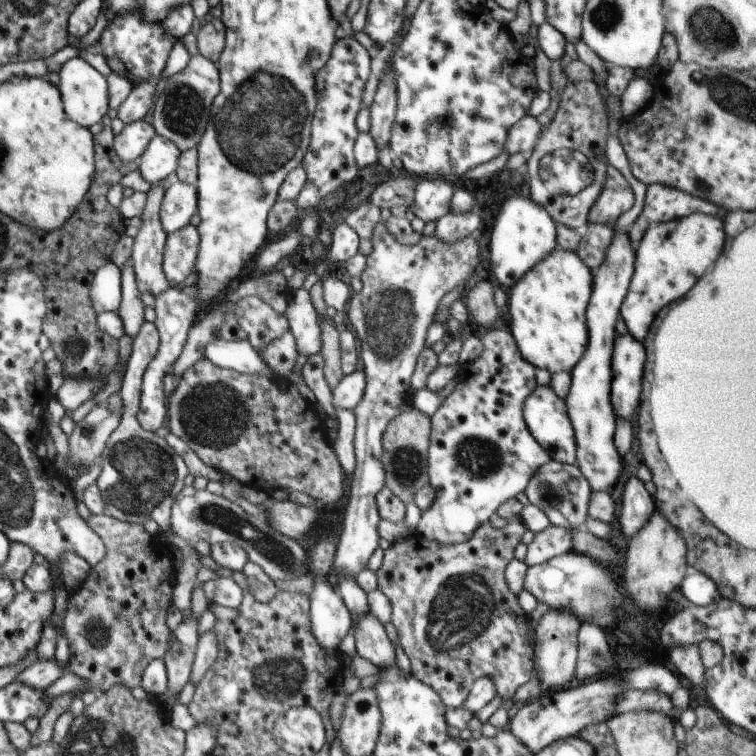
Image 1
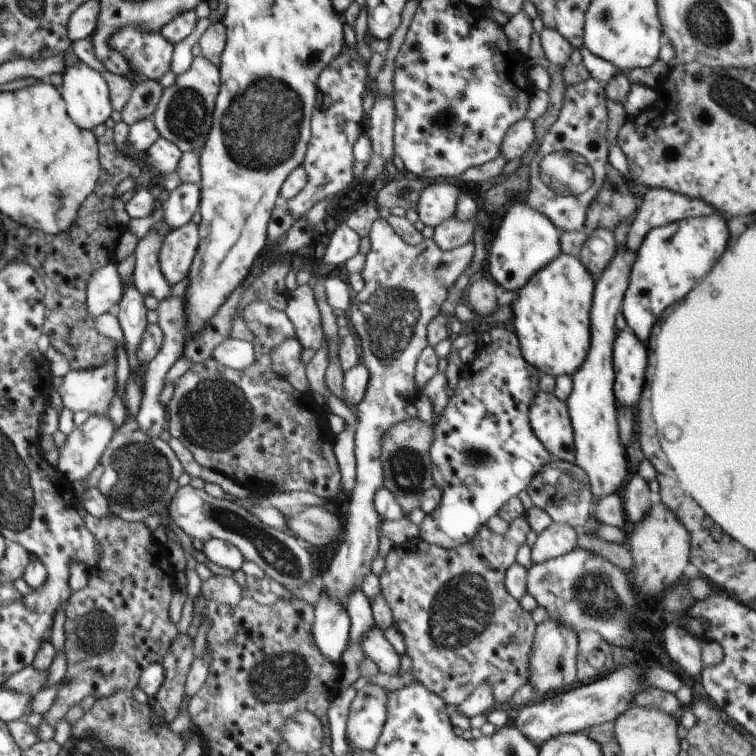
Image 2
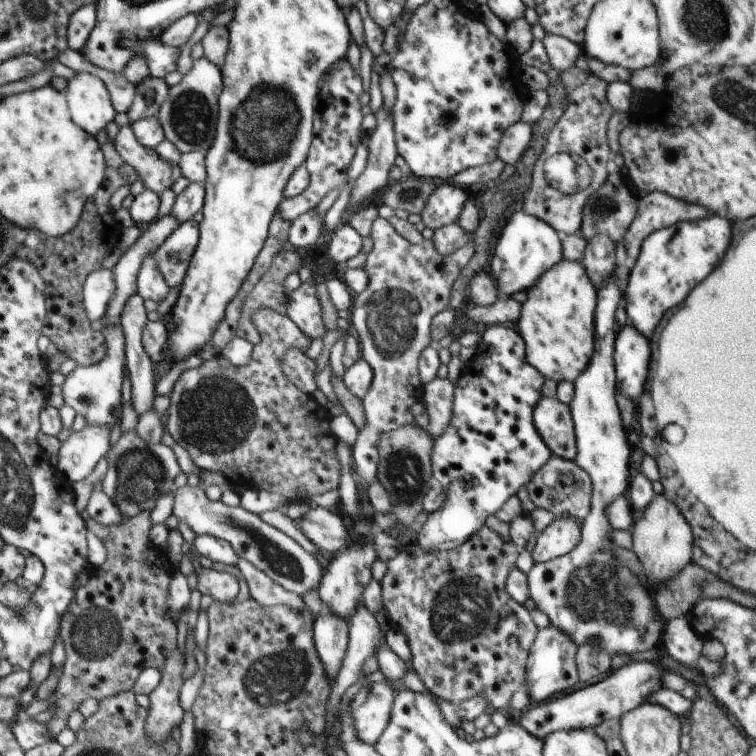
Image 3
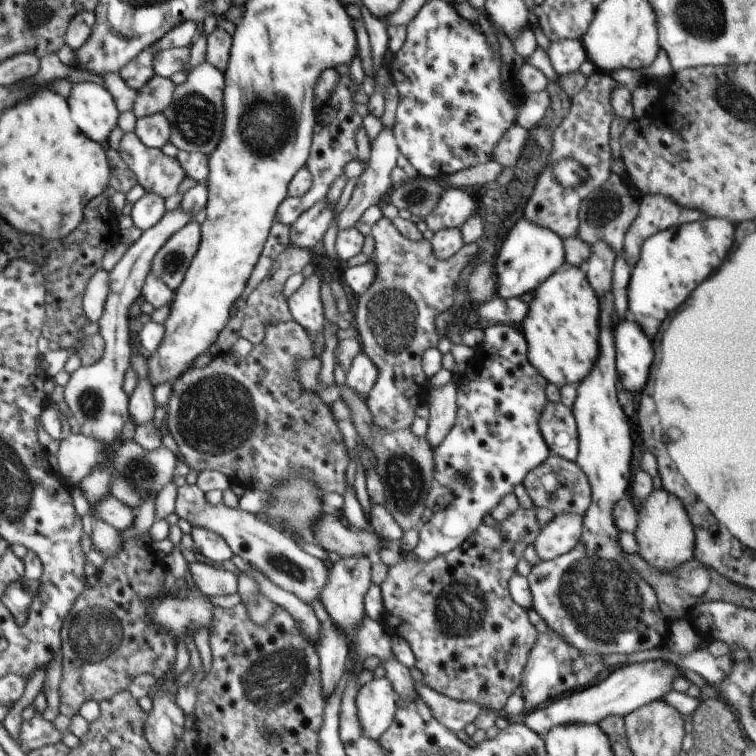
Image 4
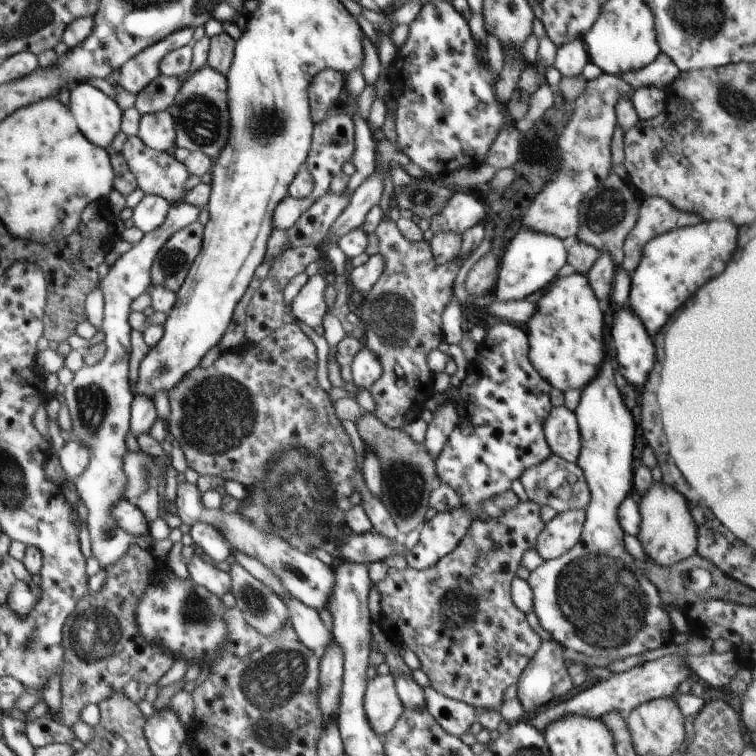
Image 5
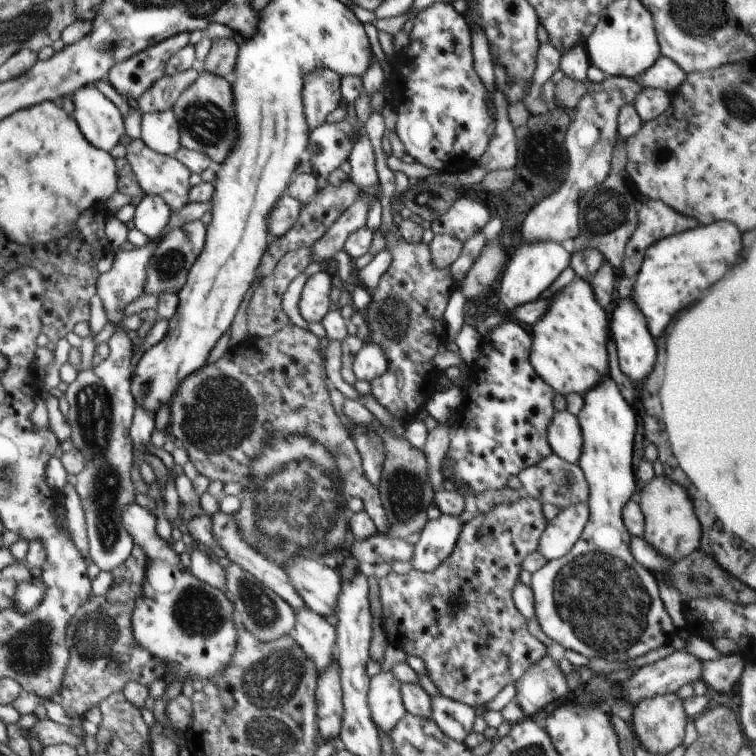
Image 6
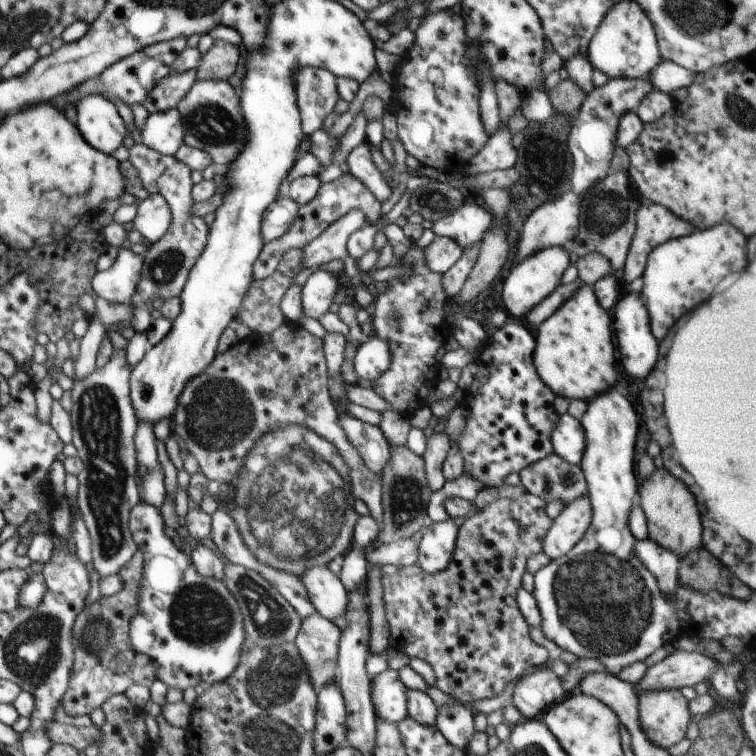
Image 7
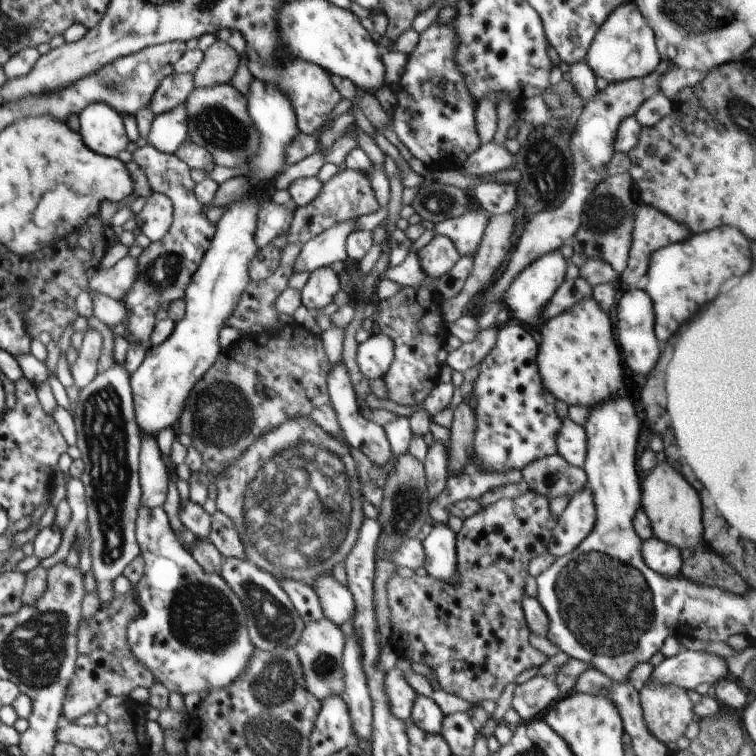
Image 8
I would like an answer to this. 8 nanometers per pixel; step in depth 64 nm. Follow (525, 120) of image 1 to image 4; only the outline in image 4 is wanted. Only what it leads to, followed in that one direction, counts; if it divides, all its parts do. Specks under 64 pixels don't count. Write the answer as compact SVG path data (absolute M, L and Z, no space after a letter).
M515 122L496 143L492 160L500 163L503 168L513 168L518 158L520 158L527 140L528 130Z

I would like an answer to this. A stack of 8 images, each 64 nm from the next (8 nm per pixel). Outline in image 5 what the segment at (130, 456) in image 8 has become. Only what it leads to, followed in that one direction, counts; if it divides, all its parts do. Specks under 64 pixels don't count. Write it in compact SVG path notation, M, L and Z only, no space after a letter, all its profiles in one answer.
M186 202L171 207L164 224L155 231L146 233L139 243L132 245L132 249L122 254L109 268L108 274L100 279L99 289L104 297L104 318L100 329L103 330L105 337L107 354L95 365L85 364L75 372L74 379L65 386L63 393L69 408L67 415L72 421L70 432L74 438L82 440L92 454L90 466L73 483L78 496L88 510L85 522L90 534L91 551L102 569L116 564L131 544L148 543L148 537L137 537L122 530L112 516L112 509L125 498L128 482L127 474L123 471L123 460L128 450L126 434L130 428L131 406L134 400L134 393L130 391L128 381L130 332L132 332L128 324L128 316L132 312L131 304L140 294L149 290L152 263L160 248L175 232L196 221L201 210L202 208Z

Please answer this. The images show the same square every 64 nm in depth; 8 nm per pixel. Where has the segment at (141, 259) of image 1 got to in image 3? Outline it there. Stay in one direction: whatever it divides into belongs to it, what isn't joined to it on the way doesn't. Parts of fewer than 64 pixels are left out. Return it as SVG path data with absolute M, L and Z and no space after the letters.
M154 257L144 259L137 278L137 293L144 300L160 303L168 296L170 287L158 270Z

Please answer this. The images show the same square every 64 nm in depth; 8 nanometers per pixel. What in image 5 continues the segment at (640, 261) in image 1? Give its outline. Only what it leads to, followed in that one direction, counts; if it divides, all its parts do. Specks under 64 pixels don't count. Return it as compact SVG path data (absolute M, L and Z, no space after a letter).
M701 220L694 226L677 228L654 237L643 246L640 264L631 274L628 306L641 318L651 337L656 336L662 328L666 328L664 324L667 324L672 316L694 296L696 290L703 288L711 278L719 277L724 272L726 262L731 261L734 256L736 242L738 242L738 227L733 222Z

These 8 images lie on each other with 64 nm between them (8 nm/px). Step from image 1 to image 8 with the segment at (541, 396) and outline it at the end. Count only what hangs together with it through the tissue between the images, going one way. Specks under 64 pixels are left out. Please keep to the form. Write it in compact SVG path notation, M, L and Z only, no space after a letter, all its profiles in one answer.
M569 418L562 420L562 428L558 433L557 452L570 464L584 468L587 453L587 436L585 428L572 422Z

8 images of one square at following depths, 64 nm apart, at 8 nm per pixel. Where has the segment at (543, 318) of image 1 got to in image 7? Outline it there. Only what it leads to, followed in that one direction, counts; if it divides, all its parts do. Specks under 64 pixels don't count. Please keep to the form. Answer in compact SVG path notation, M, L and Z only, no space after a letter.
M581 284L580 290L571 299L538 325L538 334L534 336L533 363L542 382L556 397L588 402L608 388L615 388L619 361L614 357L616 344L612 324L608 312L600 306L593 287Z

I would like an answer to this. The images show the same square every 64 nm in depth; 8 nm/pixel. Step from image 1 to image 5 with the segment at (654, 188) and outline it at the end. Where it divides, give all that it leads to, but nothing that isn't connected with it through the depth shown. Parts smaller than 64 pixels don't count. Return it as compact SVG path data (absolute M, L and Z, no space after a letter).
M647 197L640 203L637 223L623 244L621 266L630 274L640 264L643 246L649 240L677 228L694 226L702 220L699 215L678 210L662 197Z

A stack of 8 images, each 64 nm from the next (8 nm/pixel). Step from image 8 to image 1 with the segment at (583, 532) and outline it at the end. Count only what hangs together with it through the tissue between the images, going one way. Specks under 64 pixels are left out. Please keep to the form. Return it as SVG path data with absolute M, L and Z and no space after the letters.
M550 525L535 533L528 545L525 563L527 566L548 562L551 558L574 552L571 529Z

